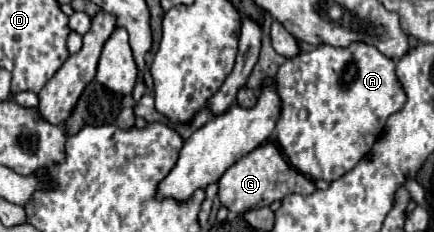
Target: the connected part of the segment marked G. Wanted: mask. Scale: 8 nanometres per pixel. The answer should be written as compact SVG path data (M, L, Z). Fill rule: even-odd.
M265 142L257 146L253 152L237 160L219 180L219 200L235 214L243 214L253 208L269 206L275 200L281 200L287 194L311 194L315 190L313 180L303 176L299 170L287 164L283 154L273 142Z

